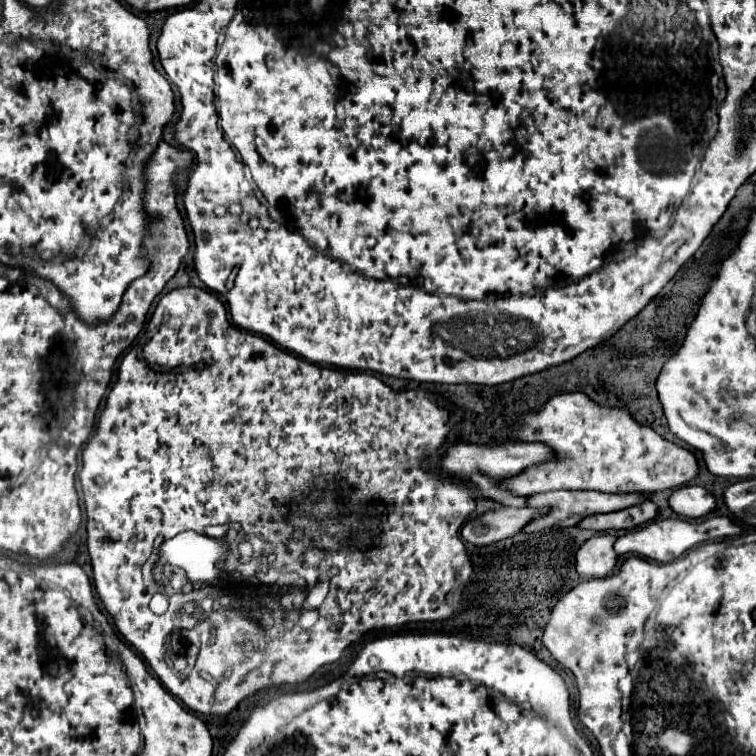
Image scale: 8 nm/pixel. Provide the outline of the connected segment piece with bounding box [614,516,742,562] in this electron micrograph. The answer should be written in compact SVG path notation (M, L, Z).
M726 516L708 518L704 522L688 522L688 520L680 520L680 518L666 518L666 520L652 520L644 528L630 530L630 532L618 536L616 542L614 542L614 550L616 550L616 554L638 554L642 558L656 560L656 562L672 562L672 560L680 558L680 554L684 554L686 550L694 548L696 544L710 542L710 540L716 540L716 538L738 536L740 532L742 532L740 526L736 526Z

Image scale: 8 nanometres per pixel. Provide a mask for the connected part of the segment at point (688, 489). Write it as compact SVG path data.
M682 486L670 494L668 506L682 518L700 518L714 508L714 496L702 486Z

